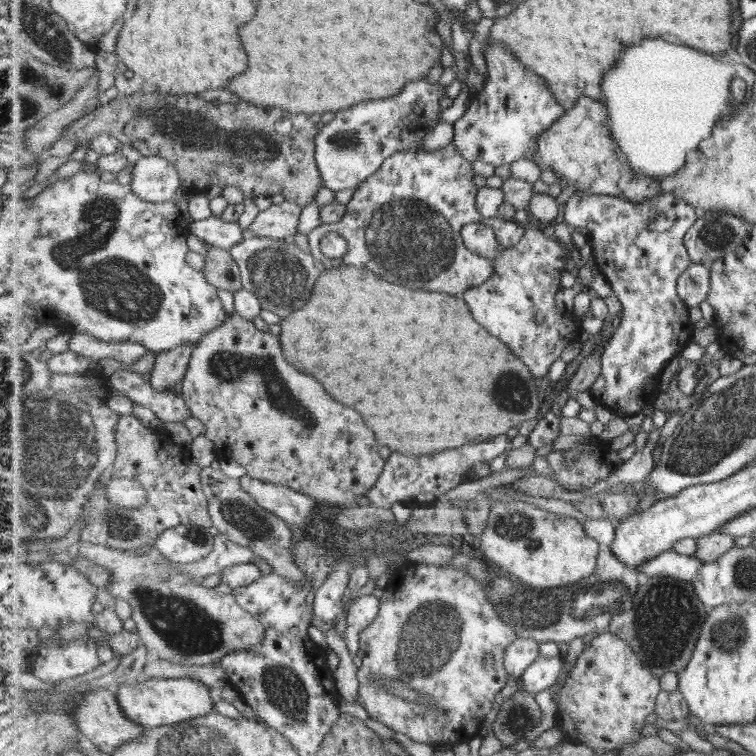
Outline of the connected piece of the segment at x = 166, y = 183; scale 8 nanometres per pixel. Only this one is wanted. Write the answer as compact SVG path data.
M141 156L133 166L133 191L143 199L164 203L173 200L181 187L175 164L161 156Z

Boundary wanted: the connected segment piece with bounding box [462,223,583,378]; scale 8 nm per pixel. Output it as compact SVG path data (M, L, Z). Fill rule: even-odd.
M488 223L465 224L462 236L468 250L485 258L491 258L495 262L495 274L486 283L466 291L465 300L467 304L471 304L471 312L475 312L475 320L479 320L479 324L483 324L489 332L495 332L495 336L499 336L499 339L508 344L511 350L524 360L533 376L537 378L547 376L551 364L557 358L561 358L565 348L571 346L573 342L578 342L579 336L583 334L581 324L575 318L563 314L564 309L557 308L557 300L555 300L557 292L561 290L561 276L567 270L568 249L553 236L547 236L545 232L535 228L527 229L521 242L513 248L501 247L494 228Z

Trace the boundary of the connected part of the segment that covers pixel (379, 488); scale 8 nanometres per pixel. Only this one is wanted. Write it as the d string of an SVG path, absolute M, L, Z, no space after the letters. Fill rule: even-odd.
M500 435L491 440L483 442L479 446L461 446L461 452L457 450L445 450L439 454L427 456L405 456L405 454L393 454L387 459L386 470L379 478L378 484L368 493L368 498L373 506L391 508L395 502L408 504L410 506L431 505L442 500L449 490L457 488L461 478L466 475L467 466L491 462L493 458L501 456L509 450L510 441L506 435ZM429 468L429 470L427 470Z

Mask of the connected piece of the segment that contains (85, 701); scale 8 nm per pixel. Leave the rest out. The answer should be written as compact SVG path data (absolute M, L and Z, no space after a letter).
M114 688L86 692L82 698L78 698L73 716L75 716L83 735L89 738L97 748L110 755L115 753L115 749L121 745L145 735L148 730L145 726L141 726L125 716L123 708L119 706Z

